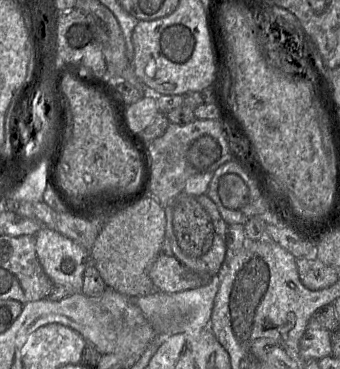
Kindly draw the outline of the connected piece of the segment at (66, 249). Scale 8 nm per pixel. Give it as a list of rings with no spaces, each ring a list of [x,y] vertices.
[[[42,227],[35,238],[37,258],[46,275],[55,284],[69,288],[72,293],[80,293],[83,286],[84,271],[90,264],[90,253],[55,229]]]

